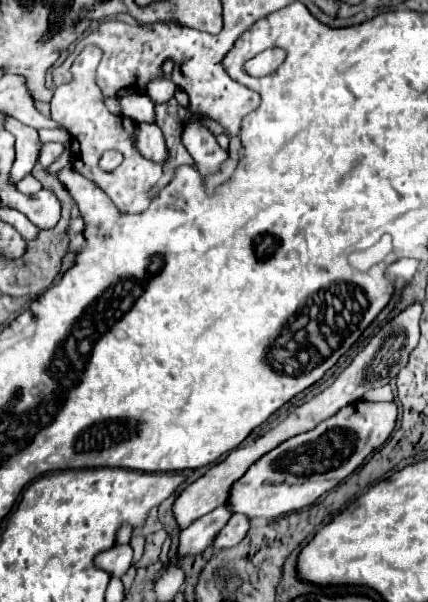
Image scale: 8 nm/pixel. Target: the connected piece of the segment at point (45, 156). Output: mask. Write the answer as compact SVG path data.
M44 143L38 161L44 168L47 168L60 157L62 151L58 143Z

